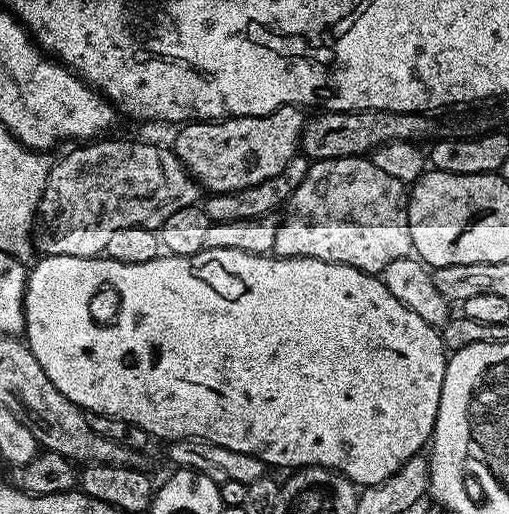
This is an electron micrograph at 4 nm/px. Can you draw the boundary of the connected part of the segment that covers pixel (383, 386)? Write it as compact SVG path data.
M227 248L204 249L190 258L169 254L143 264L127 264L108 256L80 258L58 254L38 257L33 264L25 280L23 338L35 360L39 360L39 368L47 372L47 380L80 410L135 424L154 439L201 438L231 448L231 452L256 454L269 468L322 466L351 479L361 488L387 480L407 459L418 457L424 451L421 449L430 445L439 412L439 396L443 392L447 351L438 327L427 324L423 316L415 316L411 308L399 304L399 300L387 292L380 277L338 262L279 258Z

